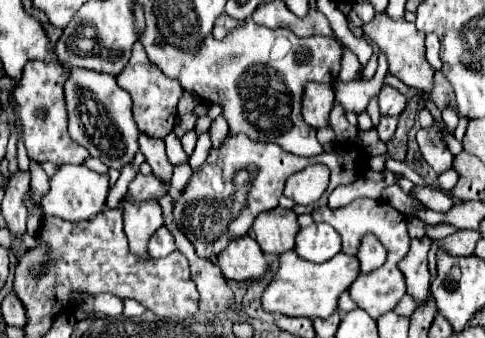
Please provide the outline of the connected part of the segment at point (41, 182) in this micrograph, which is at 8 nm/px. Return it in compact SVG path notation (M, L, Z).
M30 160L30 174L32 174L32 182L30 182L30 192L32 192L32 202L40 208L40 200L42 196L50 190L48 184L48 174L42 170L42 166L36 160Z

